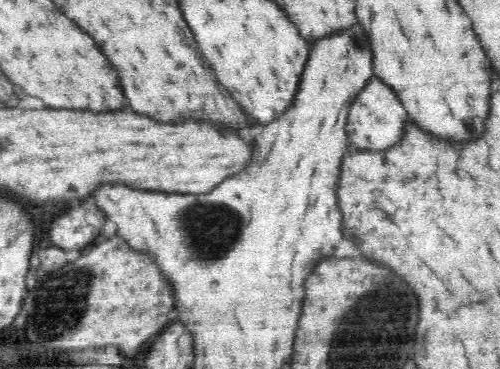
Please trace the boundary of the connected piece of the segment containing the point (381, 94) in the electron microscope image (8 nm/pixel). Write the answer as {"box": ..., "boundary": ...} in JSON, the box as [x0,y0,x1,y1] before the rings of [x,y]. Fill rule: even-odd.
{"box":[347,76,407,152],"boundary":[[[374,76],[369,79],[367,86],[355,98],[351,105],[347,120],[347,134],[351,148],[359,152],[387,152],[391,148],[397,148],[405,134],[407,134],[407,112],[397,100],[397,96],[387,88],[385,84]]]}

